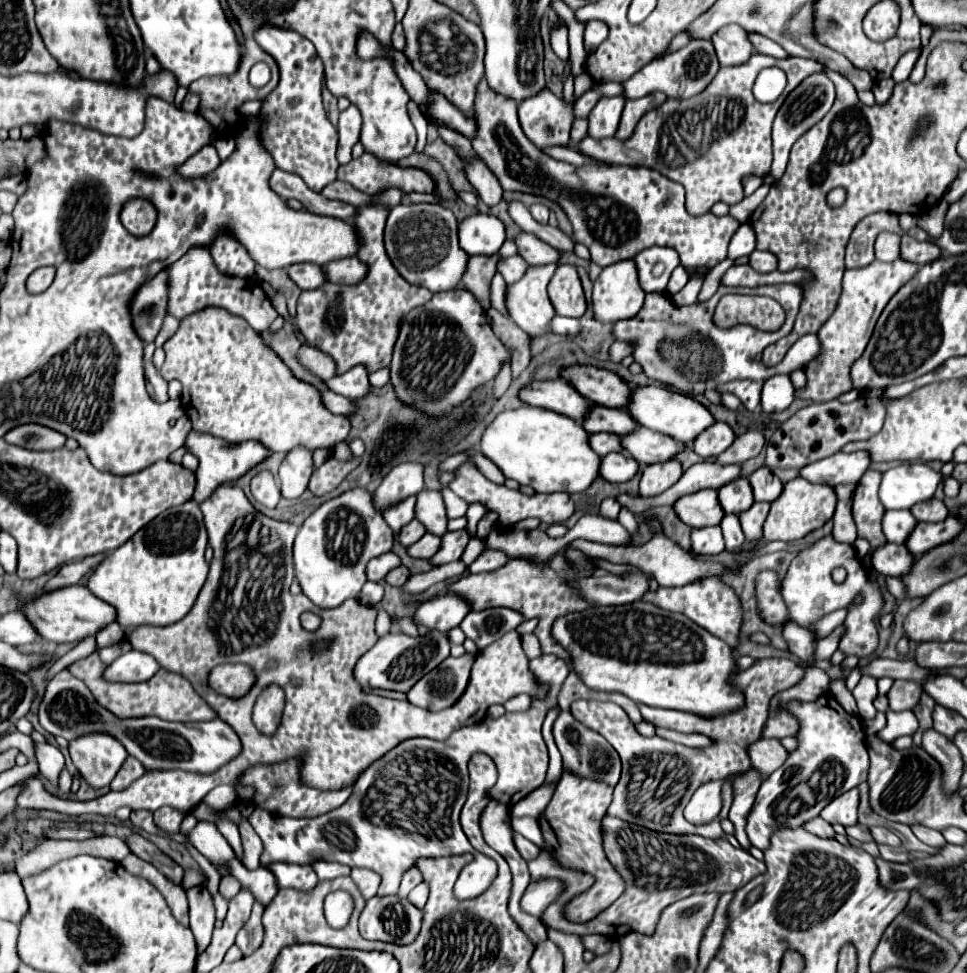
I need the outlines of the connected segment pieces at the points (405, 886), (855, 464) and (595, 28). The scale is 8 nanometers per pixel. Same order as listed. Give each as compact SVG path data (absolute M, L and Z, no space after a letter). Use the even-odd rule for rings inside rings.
M413 867L413 869L405 871L405 873L403 873L403 879L401 879L401 887L399 887L401 897L407 897L409 891L411 891L415 885L419 885L422 880L422 875L417 871L417 868Z
M855 451L855 453L835 453L827 459L811 463L801 469L801 477L809 479L811 483L825 483L831 487L837 485L855 485L861 475L869 469L871 455L869 451Z
M589 21L585 29L585 51L595 51L609 35L609 27L603 21Z

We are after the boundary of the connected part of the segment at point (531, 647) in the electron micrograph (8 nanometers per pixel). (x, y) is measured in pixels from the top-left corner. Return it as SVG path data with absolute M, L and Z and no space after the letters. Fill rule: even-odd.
M527 633L521 637L523 643L523 651L527 657L539 657L541 655L541 647L539 647L539 639L535 639L533 633Z

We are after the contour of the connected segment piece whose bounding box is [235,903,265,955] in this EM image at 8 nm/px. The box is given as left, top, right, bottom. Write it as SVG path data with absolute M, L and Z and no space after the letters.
M255 903L249 921L237 933L235 945L241 949L243 955L251 955L253 951L257 951L261 947L261 941L263 941L263 923L261 923L263 911L265 911L265 907L261 903Z

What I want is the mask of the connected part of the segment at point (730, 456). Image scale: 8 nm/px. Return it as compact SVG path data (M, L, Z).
M747 431L735 439L735 443L723 451L719 457L715 457L717 463L721 465L731 465L731 463L745 463L751 457L757 457L759 451L765 445L765 437L759 431Z

